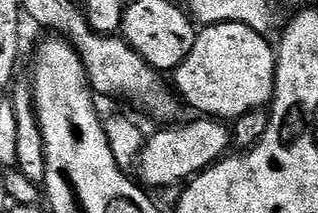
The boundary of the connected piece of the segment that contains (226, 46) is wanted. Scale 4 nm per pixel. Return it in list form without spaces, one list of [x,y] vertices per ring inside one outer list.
[[[242,22],[205,26],[183,64],[172,71],[171,82],[180,101],[198,115],[218,120],[235,120],[252,110],[266,109],[273,101],[275,73],[275,50],[269,40]]]

